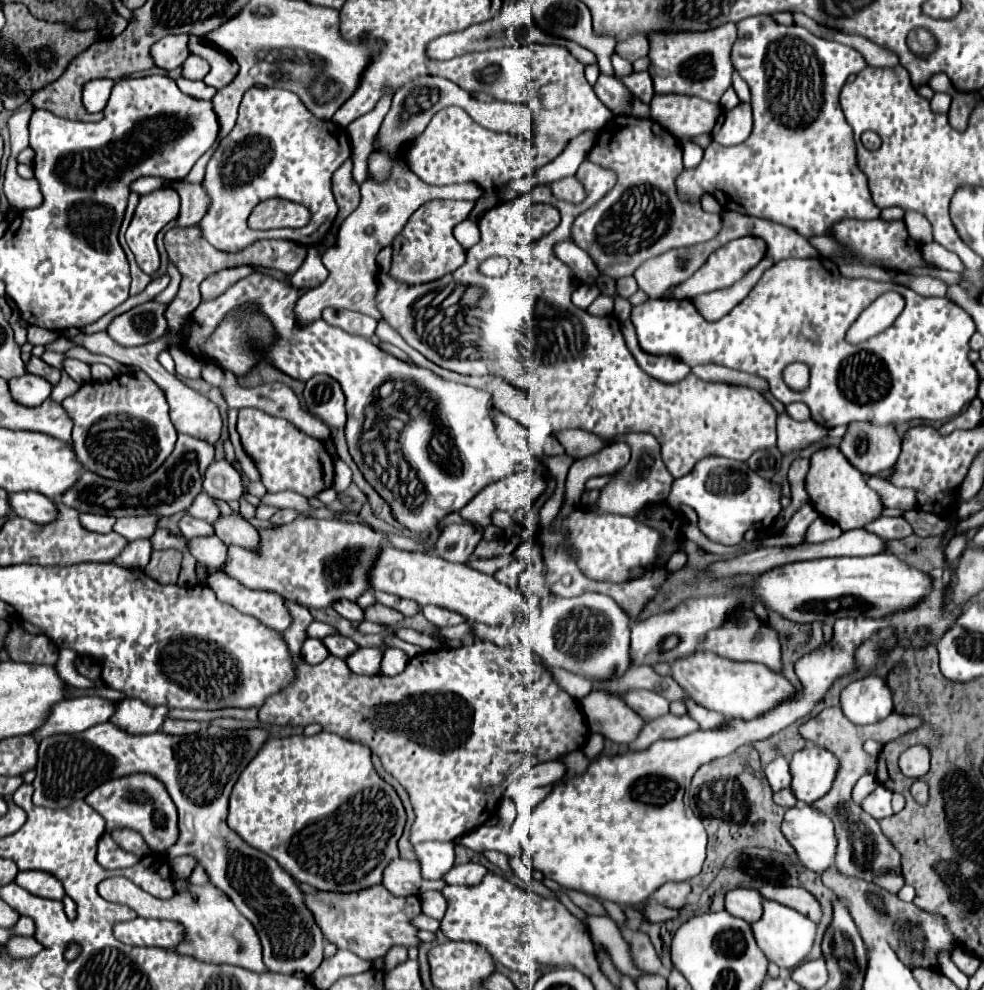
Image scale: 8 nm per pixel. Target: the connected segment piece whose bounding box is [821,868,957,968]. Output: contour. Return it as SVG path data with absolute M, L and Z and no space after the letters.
M827 868L821 874L821 880L847 906L863 942L871 946L877 938L885 938L899 956L899 960L909 968L917 966L937 968L937 952L953 950L957 946L953 934L949 934L945 926L945 920L939 920L933 914L925 914L917 910L917 906L913 904L901 902L897 896L877 888L873 882L865 882L861 878L849 878L845 874L839 874L837 868Z

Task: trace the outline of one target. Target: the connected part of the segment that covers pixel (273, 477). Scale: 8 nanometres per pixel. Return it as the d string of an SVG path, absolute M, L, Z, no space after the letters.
M243 408L239 410L237 430L241 434L245 450L249 450L249 456L257 462L263 484L269 492L293 490L303 494L305 498L313 498L321 490L333 486L333 458L329 458L323 442L317 442L315 438L301 434L301 430L295 430L291 422L273 418L261 410Z

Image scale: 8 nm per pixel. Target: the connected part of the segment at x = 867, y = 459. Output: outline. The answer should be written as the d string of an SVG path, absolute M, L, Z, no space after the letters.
M849 422L839 444L845 458L863 474L873 476L889 470L901 452L901 438L895 428L873 422Z

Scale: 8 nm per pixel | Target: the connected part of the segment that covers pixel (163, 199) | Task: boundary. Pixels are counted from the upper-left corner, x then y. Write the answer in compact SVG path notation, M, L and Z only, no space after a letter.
M163 186L159 190L153 190L149 194L139 196L139 204L135 208L135 214L133 214L133 220L131 220L129 228L127 228L125 238L127 238L127 244L129 244L131 252L137 258L139 268L145 274L155 274L155 270L159 268L159 252L157 252L157 246L155 246L155 236L171 220L177 220L177 216L179 216L179 194L173 188Z

